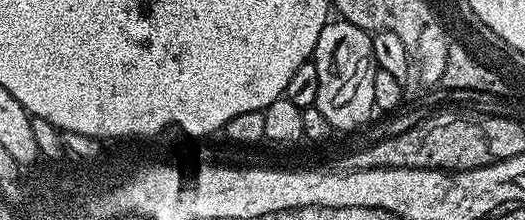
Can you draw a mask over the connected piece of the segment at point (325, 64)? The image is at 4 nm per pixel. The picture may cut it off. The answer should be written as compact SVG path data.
M327 20L320 39L316 39L312 62L316 67L319 91L313 108L320 111L331 130L358 129L370 116L376 113L372 99L374 78L373 36L367 30L356 27L351 21Z

